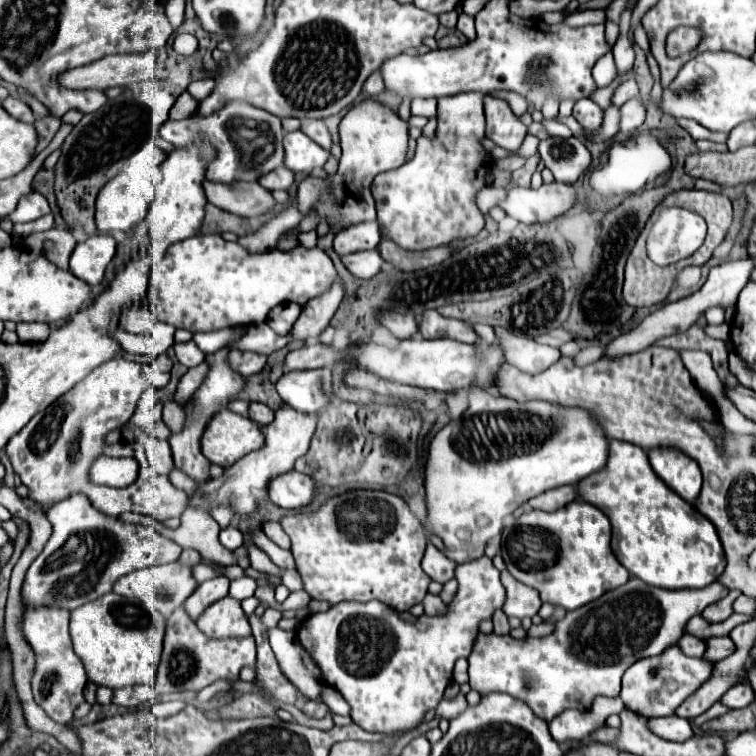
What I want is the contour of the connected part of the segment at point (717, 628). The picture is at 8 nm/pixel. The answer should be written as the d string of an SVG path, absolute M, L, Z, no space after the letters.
M732 613L726 621L722 623L710 623L706 621L702 615L696 615L688 621L688 627L686 627L686 633L692 633L700 639L708 639L708 637L722 637L722 635L728 635L736 625L744 623L744 621L750 621L752 615L738 615L738 613Z

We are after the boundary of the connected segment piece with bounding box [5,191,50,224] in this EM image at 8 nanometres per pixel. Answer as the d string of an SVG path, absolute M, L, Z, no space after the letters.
M32 191L30 195L24 195L18 203L18 209L14 209L10 215L6 216L8 220L15 223L26 223L26 221L34 221L44 217L46 213L50 213L50 205L46 201L46 197L42 193Z

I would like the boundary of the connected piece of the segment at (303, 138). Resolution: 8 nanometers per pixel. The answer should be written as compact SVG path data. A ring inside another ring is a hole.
M294 131L284 135L284 165L294 173L312 173L322 169L330 157L330 151L312 141L306 133Z

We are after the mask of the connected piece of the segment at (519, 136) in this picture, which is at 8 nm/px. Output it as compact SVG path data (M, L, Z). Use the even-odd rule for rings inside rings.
M490 95L484 99L484 113L486 137L506 151L516 151L526 137L526 125L510 111L502 99L494 99Z

